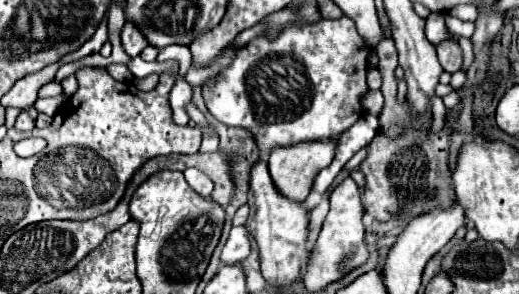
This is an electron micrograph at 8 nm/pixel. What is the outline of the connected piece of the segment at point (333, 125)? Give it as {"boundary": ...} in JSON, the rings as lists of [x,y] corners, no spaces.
{"boundary":[[[349,17],[321,19],[319,23],[303,27],[293,25],[277,39],[257,37],[241,47],[233,63],[203,85],[205,105],[217,121],[229,127],[247,129],[253,135],[263,159],[275,147],[291,147],[307,141],[329,141],[329,137],[333,139],[349,129],[349,125],[353,125],[363,113],[361,97],[367,91],[367,55],[369,47]]]}

